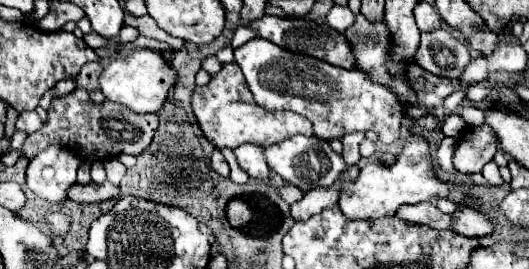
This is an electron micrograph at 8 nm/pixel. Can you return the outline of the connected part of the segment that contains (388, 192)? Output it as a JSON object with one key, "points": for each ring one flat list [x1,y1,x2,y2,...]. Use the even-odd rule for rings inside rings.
{"points":[[412,135,404,145,404,151,394,165,386,167,380,163,368,163,362,167,360,175,340,191,340,209,348,219,380,219,384,215,394,215,402,205,416,205,420,201,432,201,434,197,448,197,452,201,462,201,464,193,460,189,444,185,432,171,432,161,428,153,428,143,424,137]]}

